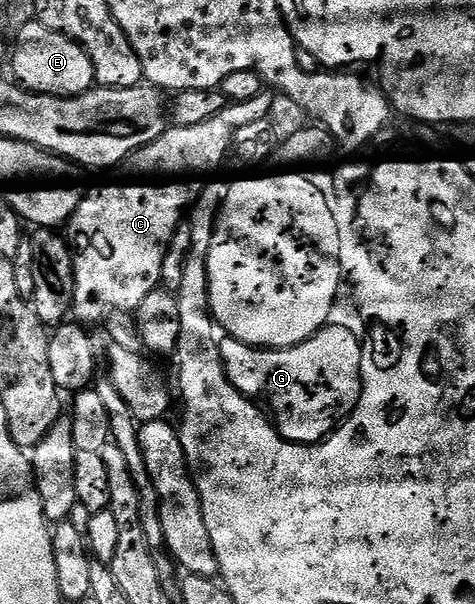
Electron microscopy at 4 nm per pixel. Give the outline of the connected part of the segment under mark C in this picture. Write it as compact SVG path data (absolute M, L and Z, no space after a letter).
M271 92L259 93L249 101L237 101L229 104L218 115L200 125L182 125L169 127L157 141L143 145L128 158L123 166L124 178L112 181L101 189L87 194L80 202L76 214L66 226L67 236L74 246L76 263L76 294L72 304L72 313L80 323L87 322L88 305L105 305L105 310L118 313L132 313L161 284L162 263L172 242L176 229L185 220L190 206L198 196L196 180L223 166L224 156L230 147L230 139L238 127L246 123L265 120L272 109Z

